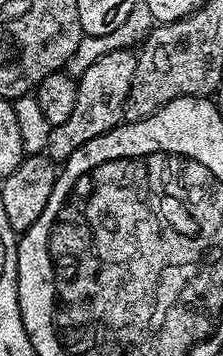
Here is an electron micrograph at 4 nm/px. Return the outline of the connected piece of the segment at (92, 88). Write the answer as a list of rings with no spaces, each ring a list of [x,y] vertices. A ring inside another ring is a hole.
[[[125,49],[98,57],[98,61],[94,61],[94,65],[86,69],[86,73],[78,76],[78,101],[74,101],[74,113],[70,113],[70,117],[66,117],[62,125],[52,128],[46,152],[48,158],[57,161],[68,159],[75,151],[82,149],[86,141],[94,141],[94,137],[120,126],[124,119],[124,103],[130,93],[135,68],[136,55]]]

